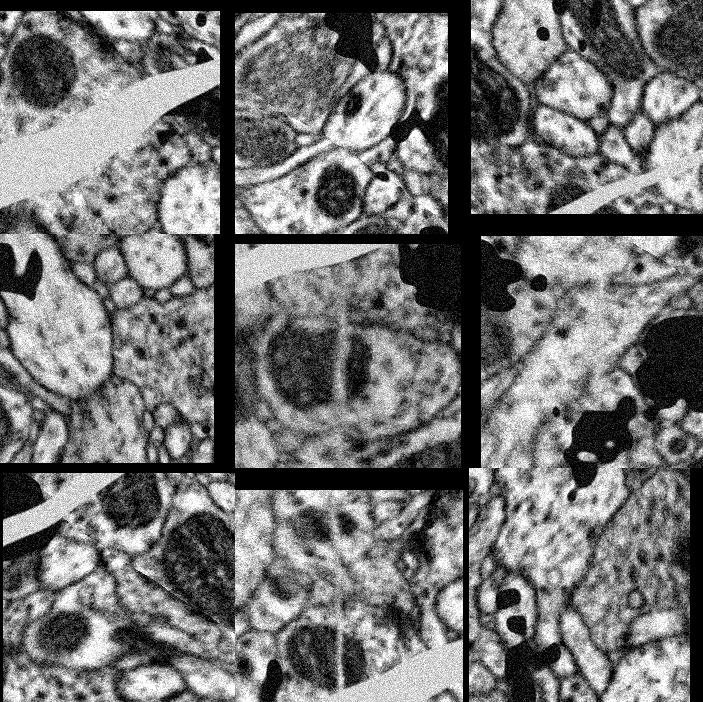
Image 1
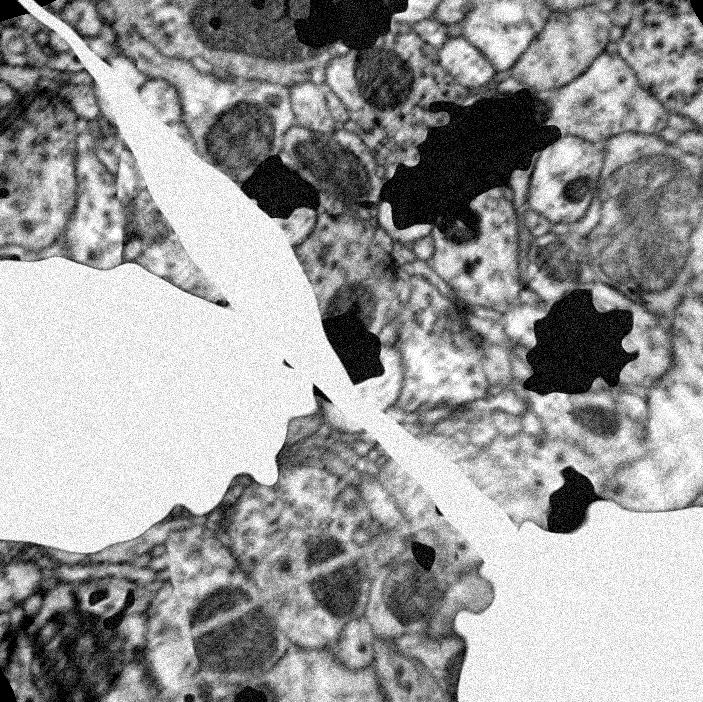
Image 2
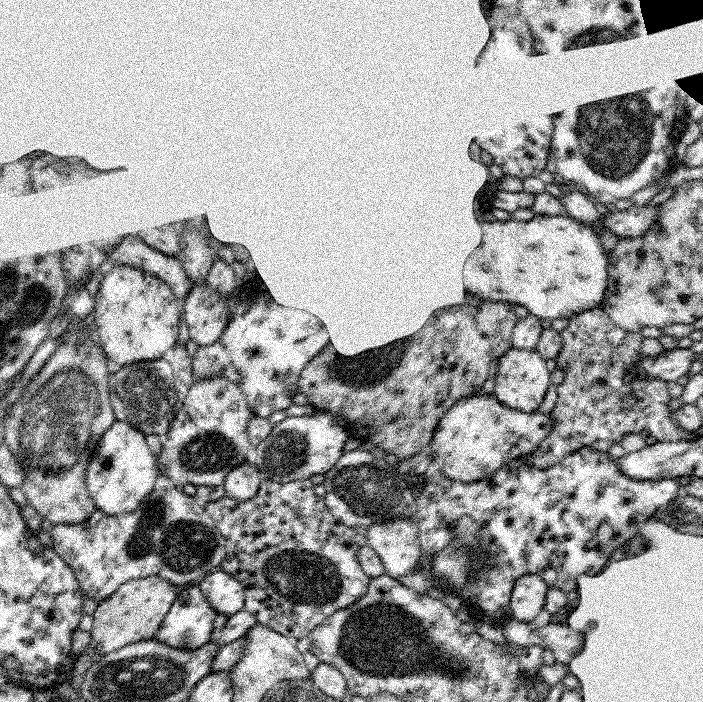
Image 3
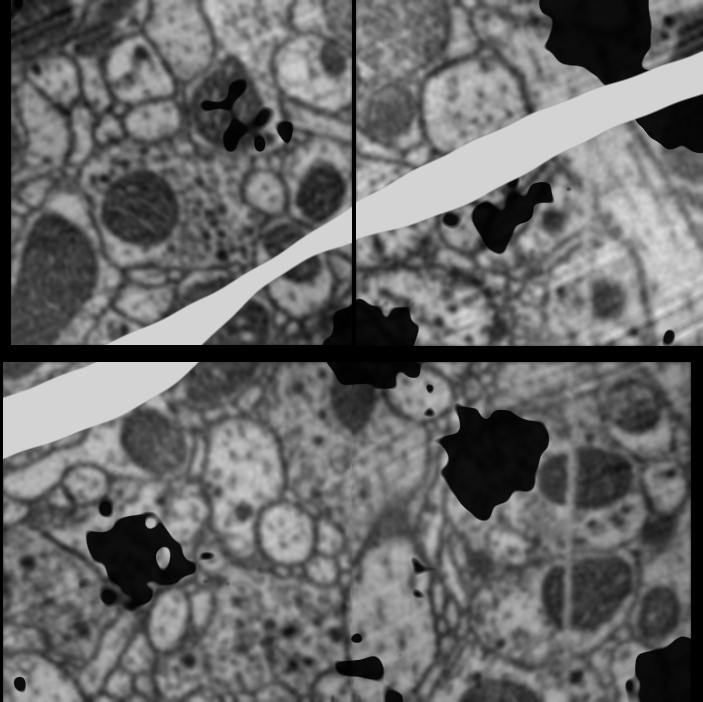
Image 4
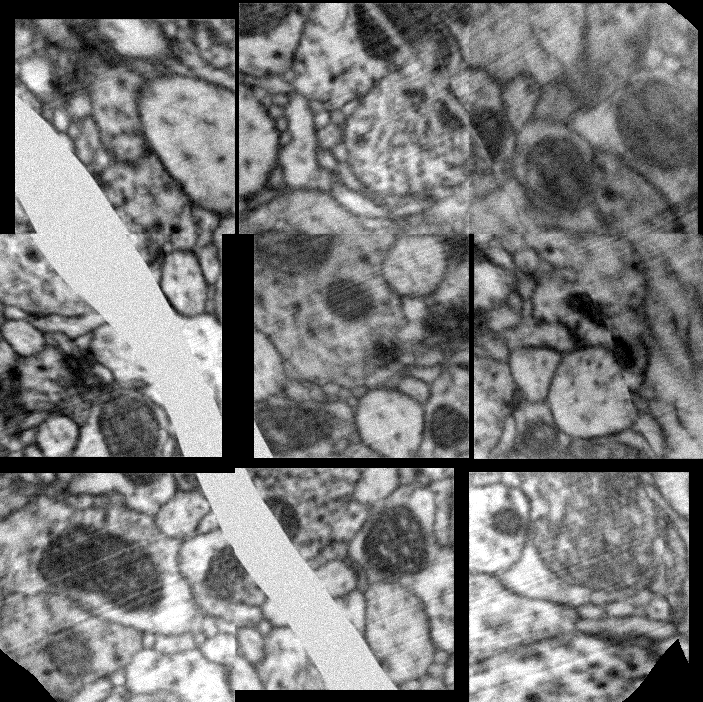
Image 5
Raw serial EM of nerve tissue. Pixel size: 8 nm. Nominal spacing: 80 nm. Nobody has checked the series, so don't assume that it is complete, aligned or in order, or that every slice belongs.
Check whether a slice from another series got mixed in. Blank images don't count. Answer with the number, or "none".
none

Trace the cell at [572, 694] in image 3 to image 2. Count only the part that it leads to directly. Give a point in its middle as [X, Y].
[81, 14]

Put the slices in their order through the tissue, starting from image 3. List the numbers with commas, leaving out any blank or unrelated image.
3, 1, 4, 2, 5

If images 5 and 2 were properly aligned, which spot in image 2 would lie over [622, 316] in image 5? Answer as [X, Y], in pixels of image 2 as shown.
[592, 458]

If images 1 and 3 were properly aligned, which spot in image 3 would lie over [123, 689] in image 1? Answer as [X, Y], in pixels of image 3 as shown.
[527, 578]

